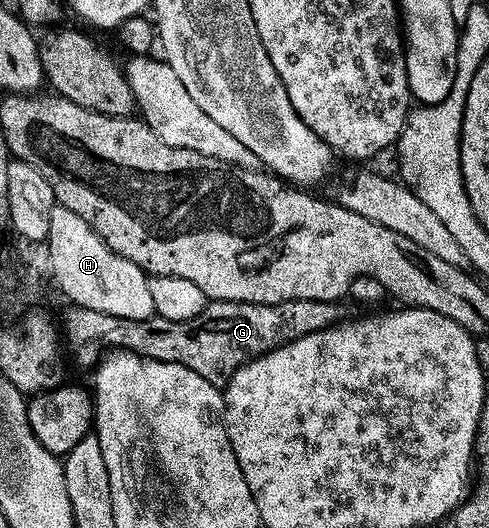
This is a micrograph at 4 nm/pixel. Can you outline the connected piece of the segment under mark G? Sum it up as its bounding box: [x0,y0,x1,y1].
[63,300,340,386]

